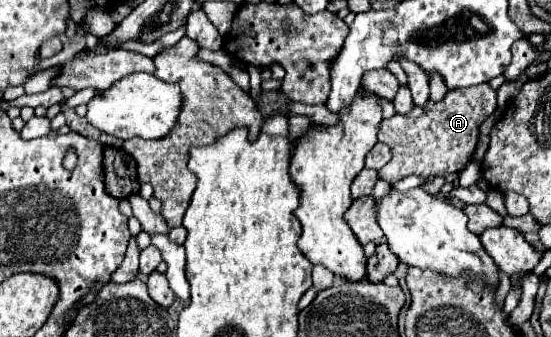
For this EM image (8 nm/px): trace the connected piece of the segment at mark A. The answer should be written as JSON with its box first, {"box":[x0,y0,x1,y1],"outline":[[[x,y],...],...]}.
{"box":[379,85,497,183],"outline":[[[489,85],[469,89],[453,89],[441,101],[429,99],[425,109],[413,105],[411,113],[395,113],[381,121],[379,141],[391,147],[391,161],[379,169],[379,177],[387,183],[397,183],[409,175],[427,179],[429,175],[445,177],[447,173],[461,171],[475,153],[479,125],[497,109],[497,93]]]}

